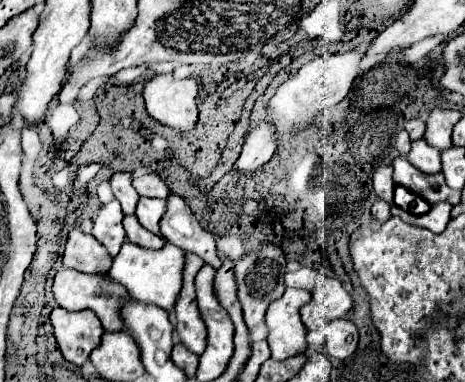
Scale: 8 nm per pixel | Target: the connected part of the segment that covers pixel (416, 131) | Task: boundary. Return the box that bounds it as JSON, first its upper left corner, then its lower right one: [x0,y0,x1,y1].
[405,118,425,140]

